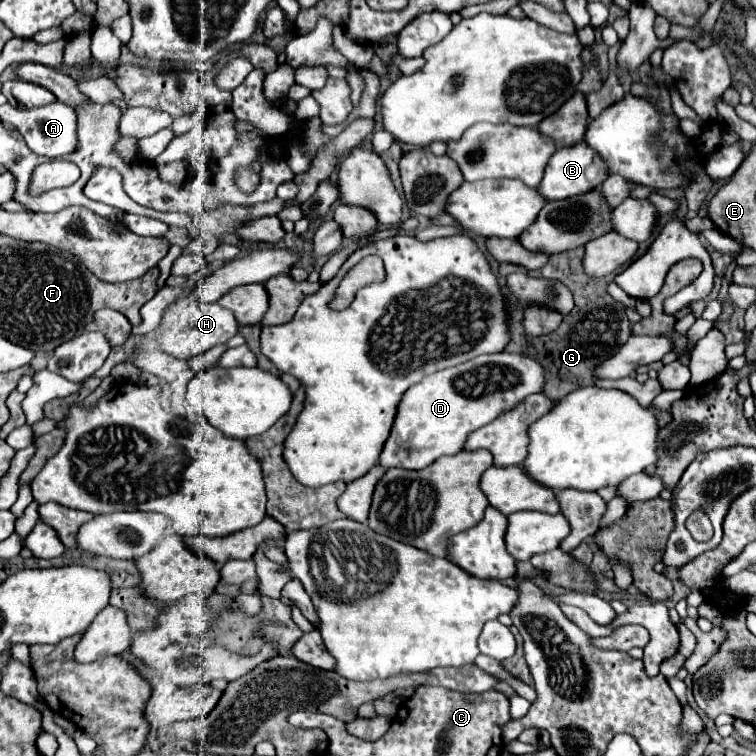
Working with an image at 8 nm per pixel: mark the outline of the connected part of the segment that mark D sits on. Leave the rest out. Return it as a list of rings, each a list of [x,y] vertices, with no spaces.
[[[506,351],[480,355],[468,363],[424,377],[424,381],[412,385],[400,399],[392,431],[380,453],[380,465],[384,469],[424,469],[442,455],[462,451],[468,433],[494,421],[524,397],[540,393],[542,383],[544,371],[534,359]]]

